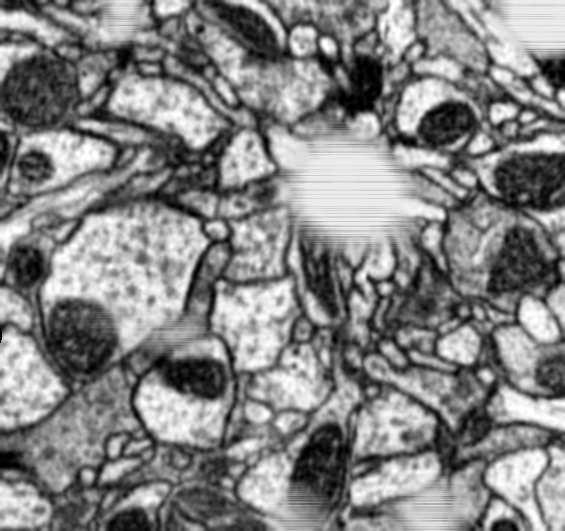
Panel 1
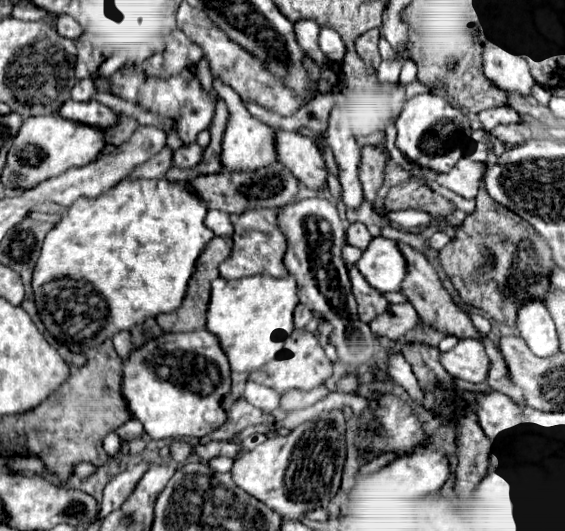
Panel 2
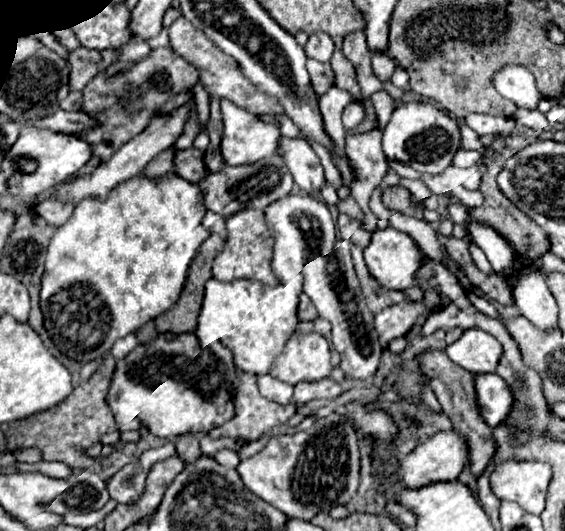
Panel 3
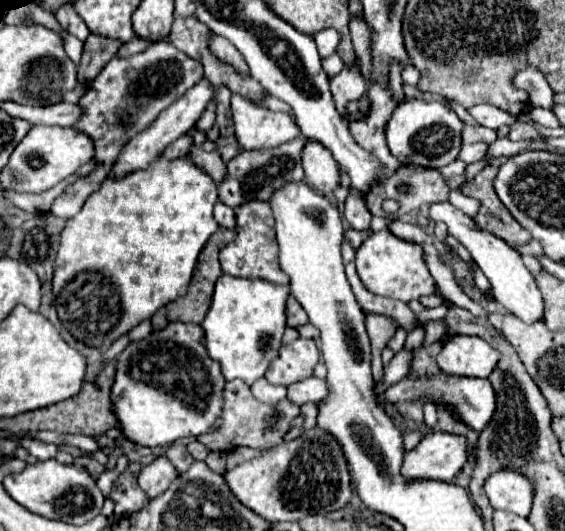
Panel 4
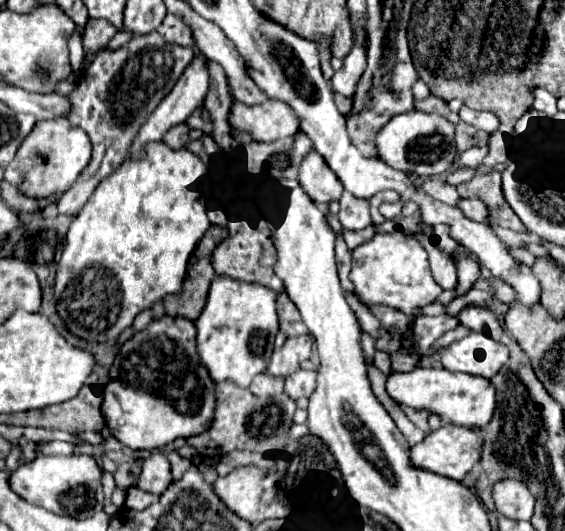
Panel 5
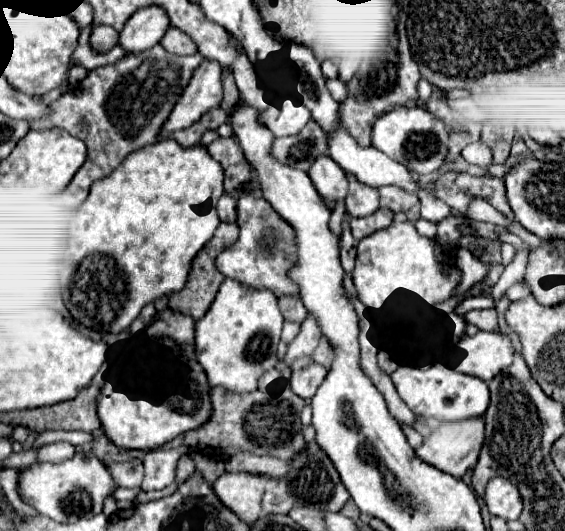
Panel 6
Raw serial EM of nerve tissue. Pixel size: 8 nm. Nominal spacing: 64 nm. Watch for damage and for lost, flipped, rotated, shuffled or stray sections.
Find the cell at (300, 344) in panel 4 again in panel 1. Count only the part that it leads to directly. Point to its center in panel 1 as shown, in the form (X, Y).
(298, 382)

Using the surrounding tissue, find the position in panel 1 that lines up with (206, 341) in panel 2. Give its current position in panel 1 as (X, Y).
(206, 347)

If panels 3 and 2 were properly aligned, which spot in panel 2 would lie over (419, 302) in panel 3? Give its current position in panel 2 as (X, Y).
(414, 308)

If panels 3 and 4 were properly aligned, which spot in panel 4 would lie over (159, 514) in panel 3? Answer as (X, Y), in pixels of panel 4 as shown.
(150, 520)

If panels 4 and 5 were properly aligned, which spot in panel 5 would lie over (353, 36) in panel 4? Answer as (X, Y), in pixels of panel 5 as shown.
(355, 40)

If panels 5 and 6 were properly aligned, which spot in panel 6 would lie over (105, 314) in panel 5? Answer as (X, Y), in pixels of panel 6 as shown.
(109, 311)

